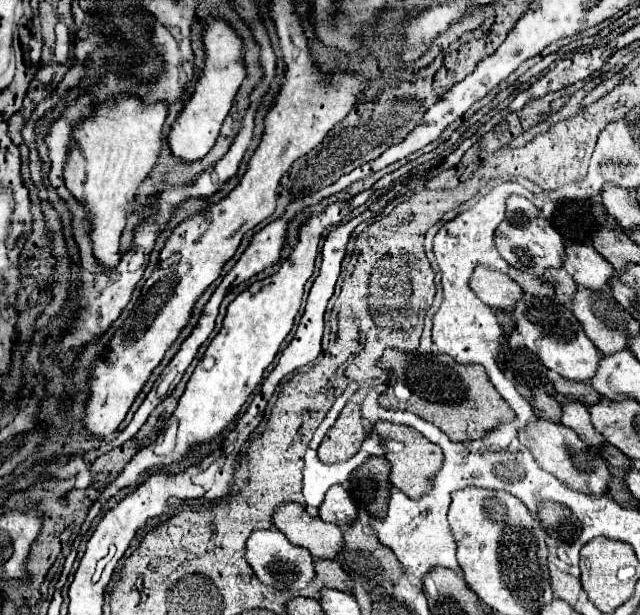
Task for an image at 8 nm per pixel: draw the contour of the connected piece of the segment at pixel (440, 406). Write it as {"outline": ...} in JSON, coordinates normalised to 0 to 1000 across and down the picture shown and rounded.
{"outline":[[[603,567],[594,584],[594,597],[613,600],[619,607],[619,620],[641,633],[641,649],[622,652],[616,636],[606,629],[606,636],[594,642],[594,659],[600,665],[641,668],[656,681],[678,688],[681,694],[691,694],[691,672],[703,672],[697,675],[697,704],[703,711],[709,707],[709,714],[716,711],[716,691],[728,691],[728,698],[738,701],[738,714],[750,714],[756,704],[763,704],[763,698],[775,698],[775,691],[788,691],[788,685],[803,685],[803,668],[775,639],[753,593],[725,597],[694,574],[653,577]]]}

